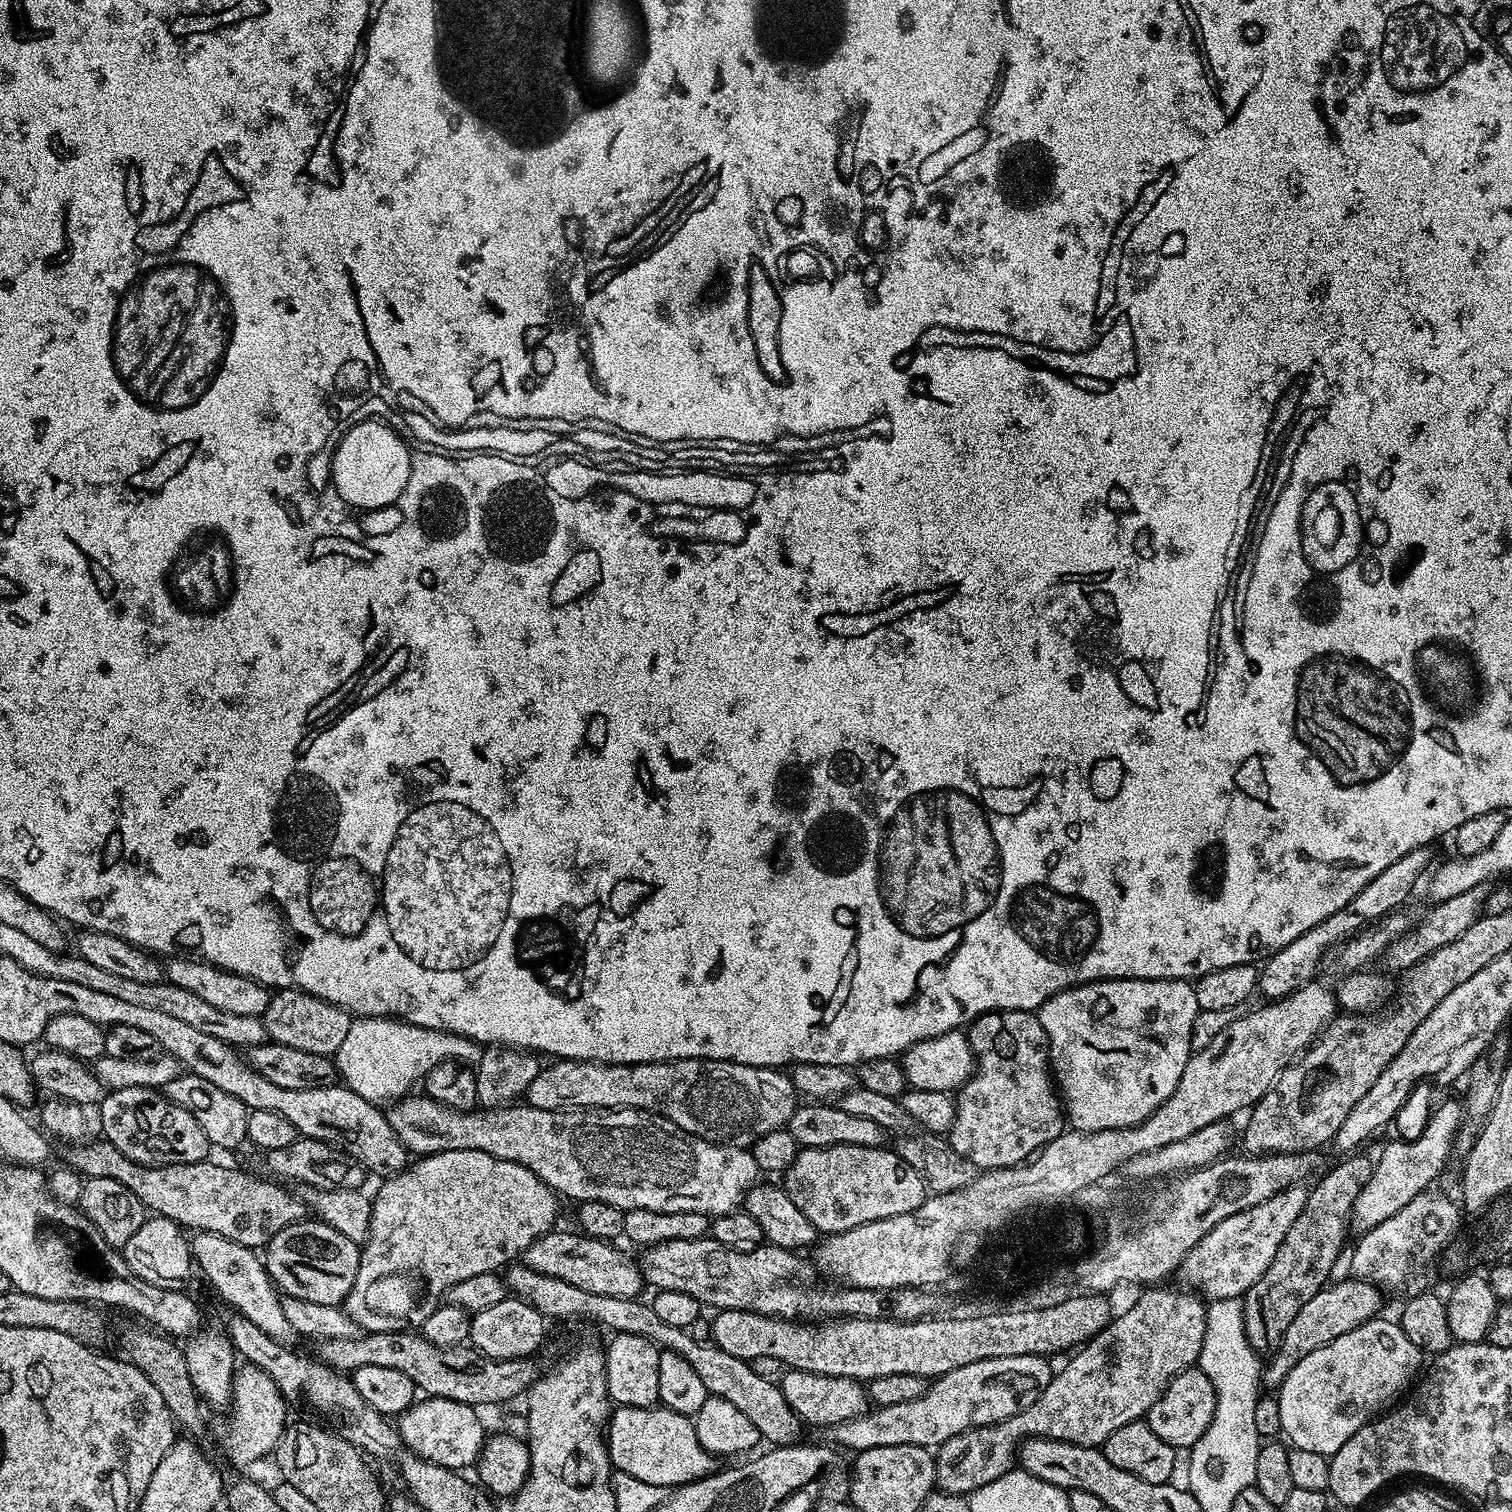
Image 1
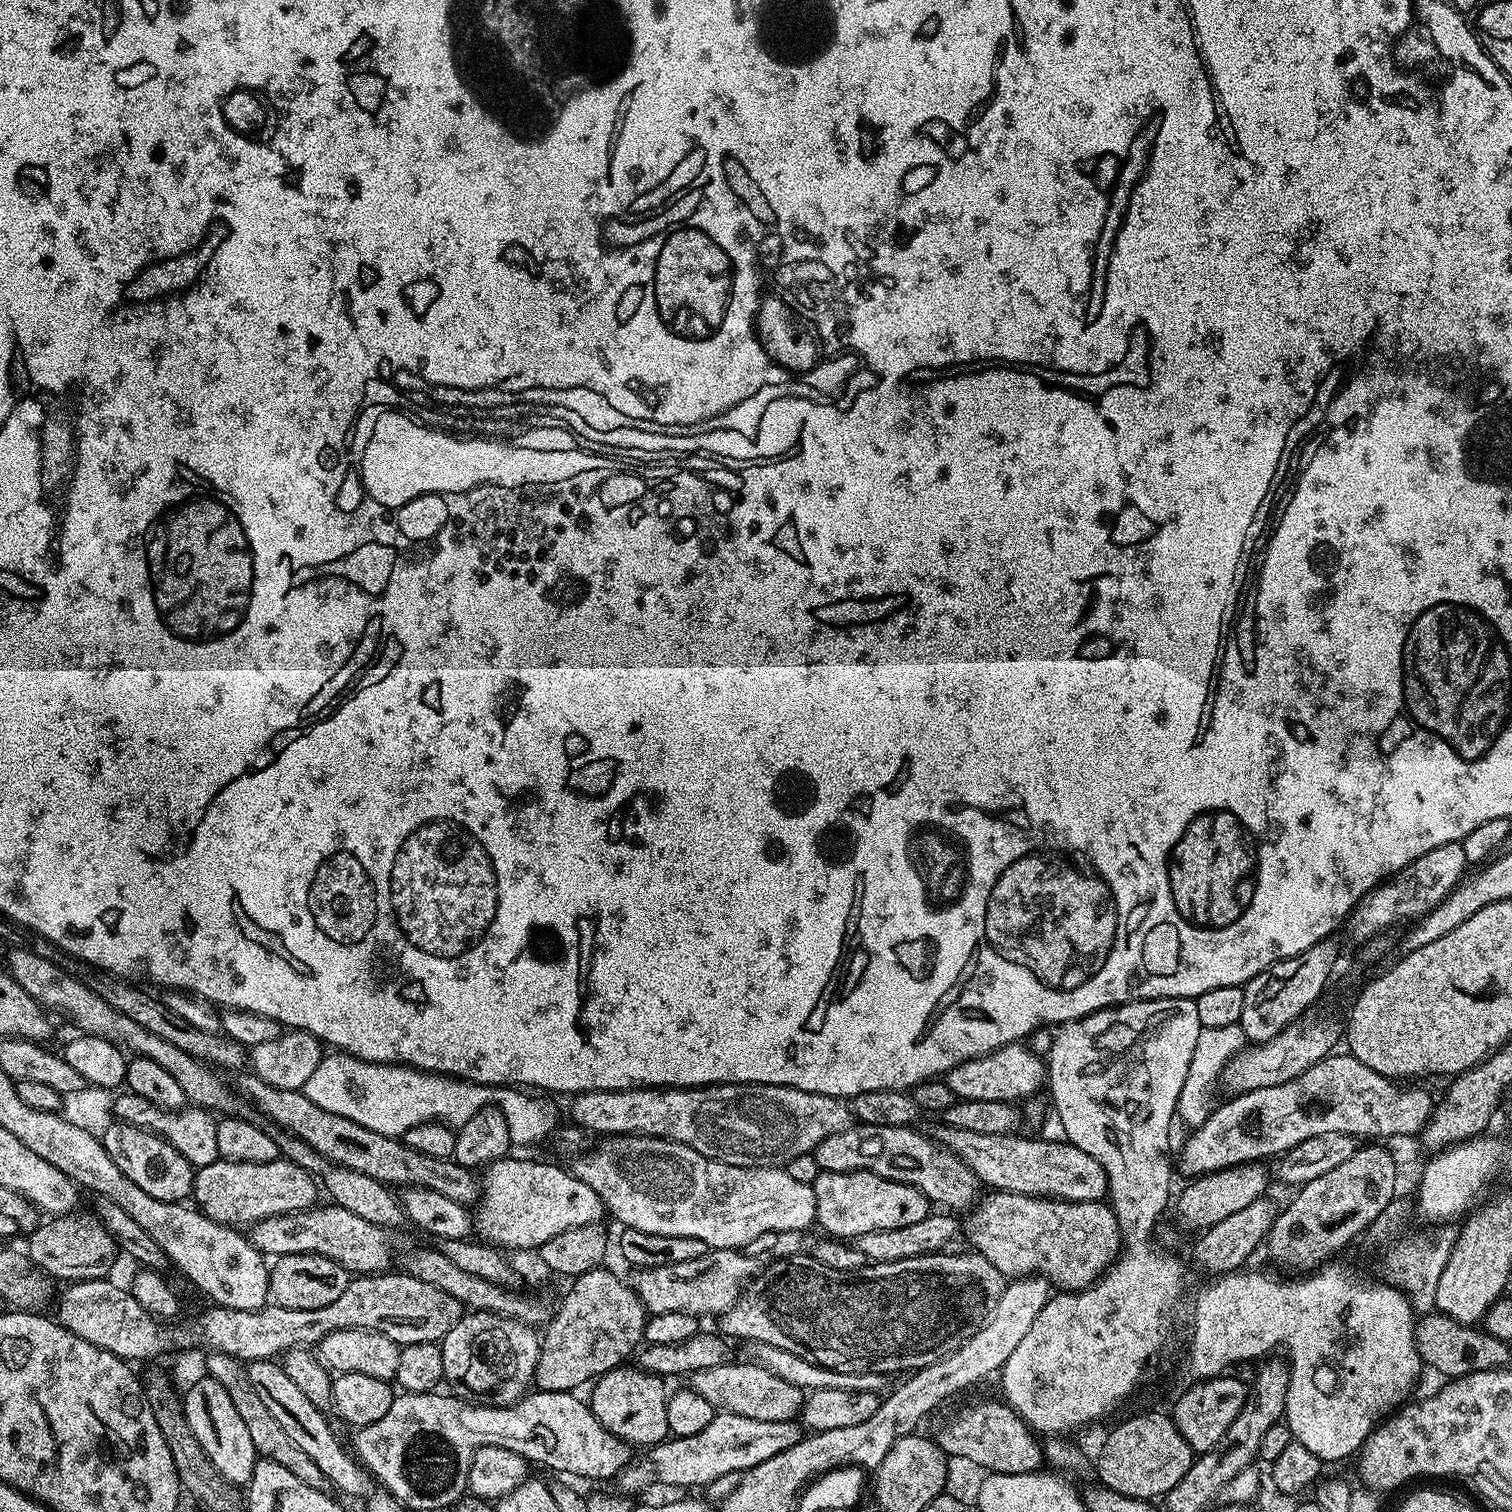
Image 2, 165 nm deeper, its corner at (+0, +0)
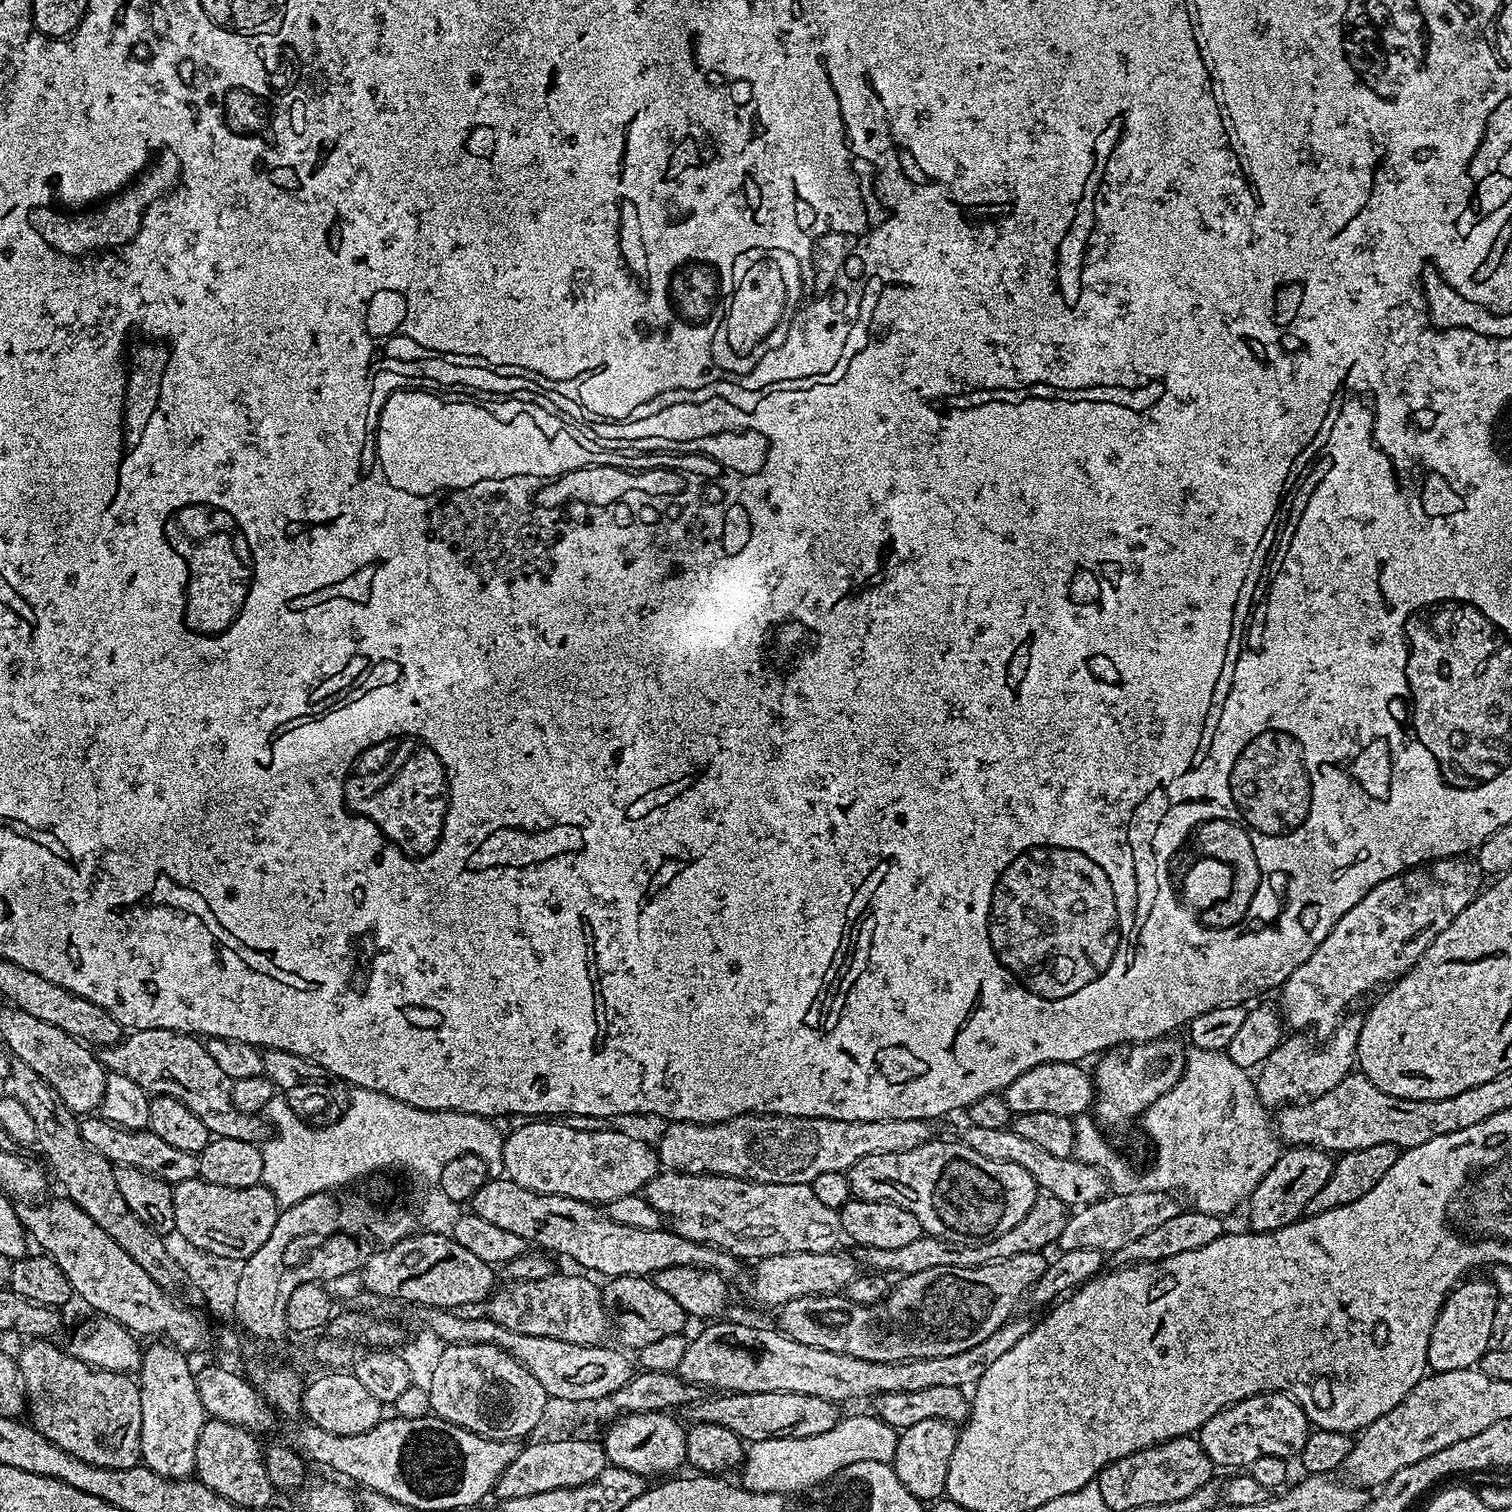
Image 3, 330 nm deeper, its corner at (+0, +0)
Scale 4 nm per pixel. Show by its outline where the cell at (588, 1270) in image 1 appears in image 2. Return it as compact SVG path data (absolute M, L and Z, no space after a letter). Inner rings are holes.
M714 1248L702 1254L702 1258L639 1269L635 1273L636 1277L631 1277L630 1283L649 1313L678 1312L694 1314L701 1318L707 1316L719 1318L735 1306L745 1288L756 1279L758 1275L756 1264L758 1264L757 1257L749 1256L747 1251Z

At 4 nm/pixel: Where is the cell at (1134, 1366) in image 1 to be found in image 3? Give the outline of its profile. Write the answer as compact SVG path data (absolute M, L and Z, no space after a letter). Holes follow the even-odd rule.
M1292 1146L1281 1151L1270 1174L1266 1174L1262 1182L1258 1182L1258 1186L1246 1201L1247 1227L1253 1232L1273 1232L1301 1219L1308 1212L1310 1198L1314 1198L1314 1194L1318 1194L1318 1190L1322 1190L1322 1186L1330 1182L1333 1163L1333 1157L1323 1148Z

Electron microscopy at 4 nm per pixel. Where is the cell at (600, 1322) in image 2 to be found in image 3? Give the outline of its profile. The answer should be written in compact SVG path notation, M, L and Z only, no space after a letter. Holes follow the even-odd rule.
M642 1276L611 1277L603 1285L602 1295L604 1298L604 1309L607 1310L611 1323L614 1325L615 1335L616 1332L620 1335L621 1342L619 1341L619 1343L625 1349L638 1350L642 1346L647 1346L649 1342L657 1341L658 1338L666 1338L666 1334L681 1334L685 1331L684 1323L689 1323L690 1320L688 1313L682 1310L682 1306L678 1306L678 1302L674 1302L674 1298L670 1298L670 1294L658 1290L656 1281L652 1278Z

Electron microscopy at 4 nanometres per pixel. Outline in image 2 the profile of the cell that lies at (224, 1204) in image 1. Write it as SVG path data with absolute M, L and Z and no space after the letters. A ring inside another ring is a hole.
M328 1202L326 1204L325 1208L313 1206L303 1208L301 1212L287 1212L286 1214L278 1214L274 1218L259 1220L250 1229L252 1245L268 1258L317 1252L320 1256L326 1256L341 1264L349 1274L379 1274L389 1271L393 1267L392 1240L388 1237L391 1236L389 1229L372 1225L365 1218L352 1214L350 1210L346 1210L336 1203Z

